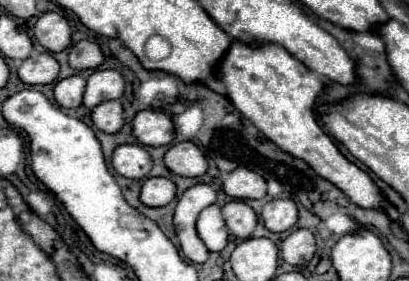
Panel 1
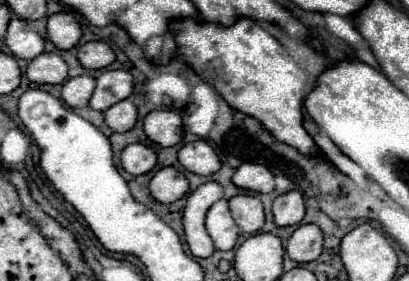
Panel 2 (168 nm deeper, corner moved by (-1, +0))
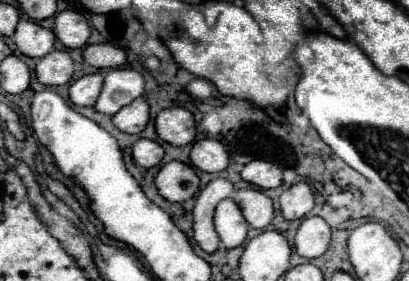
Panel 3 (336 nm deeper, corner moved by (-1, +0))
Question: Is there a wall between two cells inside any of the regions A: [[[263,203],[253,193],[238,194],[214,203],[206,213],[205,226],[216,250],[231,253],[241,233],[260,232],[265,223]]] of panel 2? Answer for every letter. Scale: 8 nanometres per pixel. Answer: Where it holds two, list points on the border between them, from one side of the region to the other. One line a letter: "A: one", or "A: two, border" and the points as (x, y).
A: two, border (228, 200), (231, 216), (241, 232)

